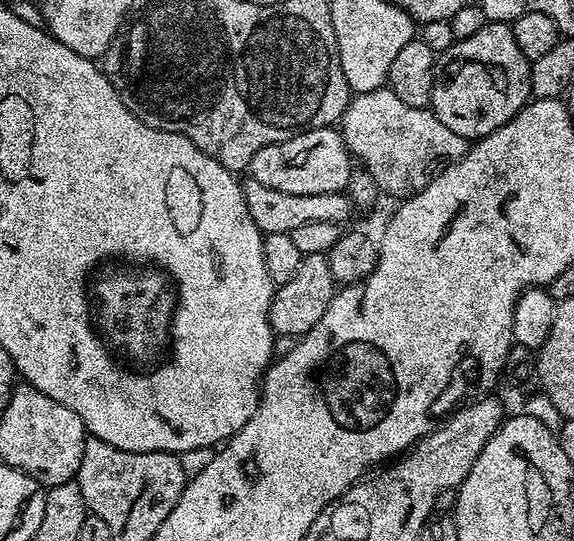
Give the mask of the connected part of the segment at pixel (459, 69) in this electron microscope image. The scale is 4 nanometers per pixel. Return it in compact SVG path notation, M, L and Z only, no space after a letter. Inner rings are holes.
M489 22L478 34L456 41L450 50L437 55L430 107L454 134L475 142L510 122L529 103L531 69L526 54L514 42L511 27L504 22Z

